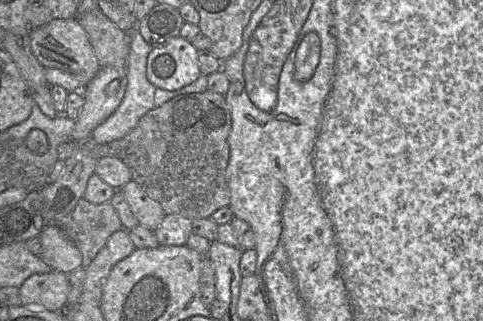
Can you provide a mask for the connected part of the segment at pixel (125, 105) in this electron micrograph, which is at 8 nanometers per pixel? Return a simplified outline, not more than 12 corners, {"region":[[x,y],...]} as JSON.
{"region":[[129,31],[124,97],[92,138],[106,144],[127,135],[150,110],[180,94],[208,89],[208,75],[178,90],[147,78],[153,49]]}

